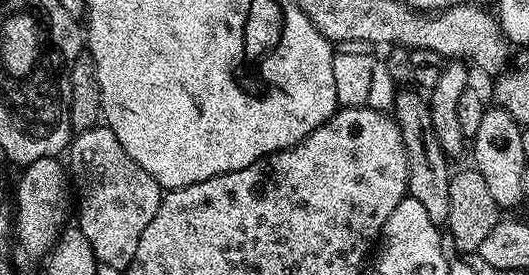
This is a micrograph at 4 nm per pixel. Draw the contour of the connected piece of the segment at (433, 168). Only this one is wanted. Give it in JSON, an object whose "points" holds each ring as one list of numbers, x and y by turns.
{"points":[[411,88,402,89,395,95,393,117,401,132,402,144,405,145,408,195,424,205,429,220,434,224,446,225,449,216,451,167,449,168,449,160,432,130,430,103,422,93]]}

